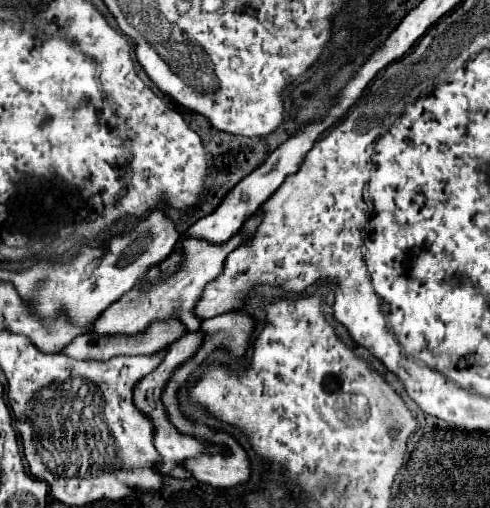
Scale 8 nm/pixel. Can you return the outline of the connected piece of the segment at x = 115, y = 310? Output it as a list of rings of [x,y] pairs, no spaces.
[[[241,233],[223,245],[211,245],[211,243],[199,241],[199,239],[183,241],[185,261],[183,261],[183,267],[175,275],[163,277],[161,273],[157,273],[159,269],[153,267],[149,271],[149,275],[145,275],[145,279],[141,279],[137,283],[137,287],[133,287],[117,303],[107,307],[107,311],[103,311],[101,319],[97,319],[87,333],[93,335],[93,339],[107,337],[107,335],[137,335],[137,333],[145,333],[151,323],[167,321],[173,317],[179,323],[183,323],[187,333],[199,331],[201,321],[197,321],[197,317],[193,315],[193,307],[195,307],[197,299],[201,297],[205,283],[213,281],[221,273],[225,257],[229,255],[229,251],[233,251],[237,245],[241,245],[241,241],[243,241]]]

